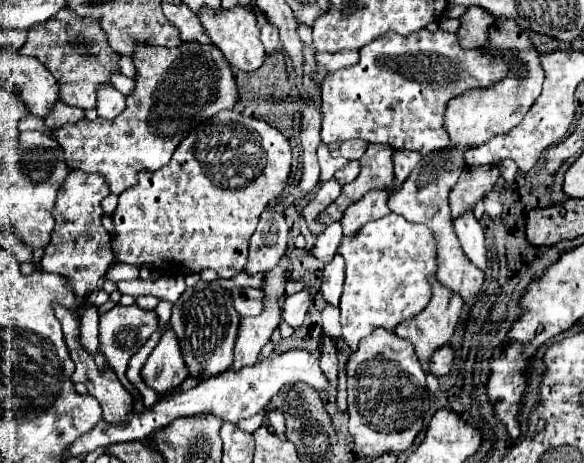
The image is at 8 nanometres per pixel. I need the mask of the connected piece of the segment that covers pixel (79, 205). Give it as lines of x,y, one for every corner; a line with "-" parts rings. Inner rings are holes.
70,171
58,191
52,215
56,219
54,235
44,249
40,261
42,269
48,273
58,273
72,281
72,287
78,297
84,297
96,289
100,277
106,275
110,263
114,261
114,251
110,245
110,233
102,225
102,205
100,201
110,193
108,181
98,173

